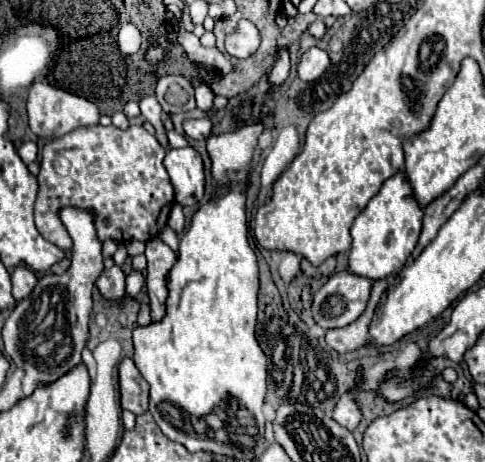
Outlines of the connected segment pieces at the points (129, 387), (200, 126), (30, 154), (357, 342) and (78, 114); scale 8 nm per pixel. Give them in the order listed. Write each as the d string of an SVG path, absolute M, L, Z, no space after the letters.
M131 358L119 364L119 386L121 386L121 408L133 412L135 416L145 414L149 406L149 384L139 374Z
M185 120L183 130L193 140L207 140L211 136L211 120Z
M25 142L25 144L19 148L19 156L21 156L21 160L29 166L29 164L37 158L37 144L35 144L35 142Z
M383 280L375 282L365 312L363 312L353 324L349 324L349 326L345 326L345 328L327 330L327 334L325 334L327 346L331 346L335 352L343 354L343 352L357 350L357 348L361 348L363 344L367 344L367 330L369 330L373 312L375 312L375 308L377 308L379 298L381 298L381 294L385 292L385 288L387 288L387 282L383 282Z
M35 82L29 88L29 96L27 96L27 116L29 116L29 128L33 134L37 136L45 136L45 138L61 138L67 132L79 128L79 126L93 126L99 122L99 110L93 102L69 94L61 88L53 88L45 82Z

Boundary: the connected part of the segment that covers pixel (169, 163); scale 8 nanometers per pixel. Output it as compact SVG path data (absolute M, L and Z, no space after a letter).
M191 146L167 150L163 166L175 188L175 202L179 206L195 206L205 190L203 160L199 152Z

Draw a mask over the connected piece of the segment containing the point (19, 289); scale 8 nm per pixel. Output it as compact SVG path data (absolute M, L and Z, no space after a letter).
M21 264L11 274L11 282L13 282L13 298L21 300L21 298L29 296L29 292L33 292L33 288L37 284L37 276L35 276L35 272L31 268Z

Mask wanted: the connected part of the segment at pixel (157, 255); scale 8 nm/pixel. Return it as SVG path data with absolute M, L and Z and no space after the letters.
M159 238L147 242L145 248L147 256L147 294L149 294L149 308L151 308L151 322L163 320L165 316L165 300L167 300L167 276L169 268L175 264L173 250Z

